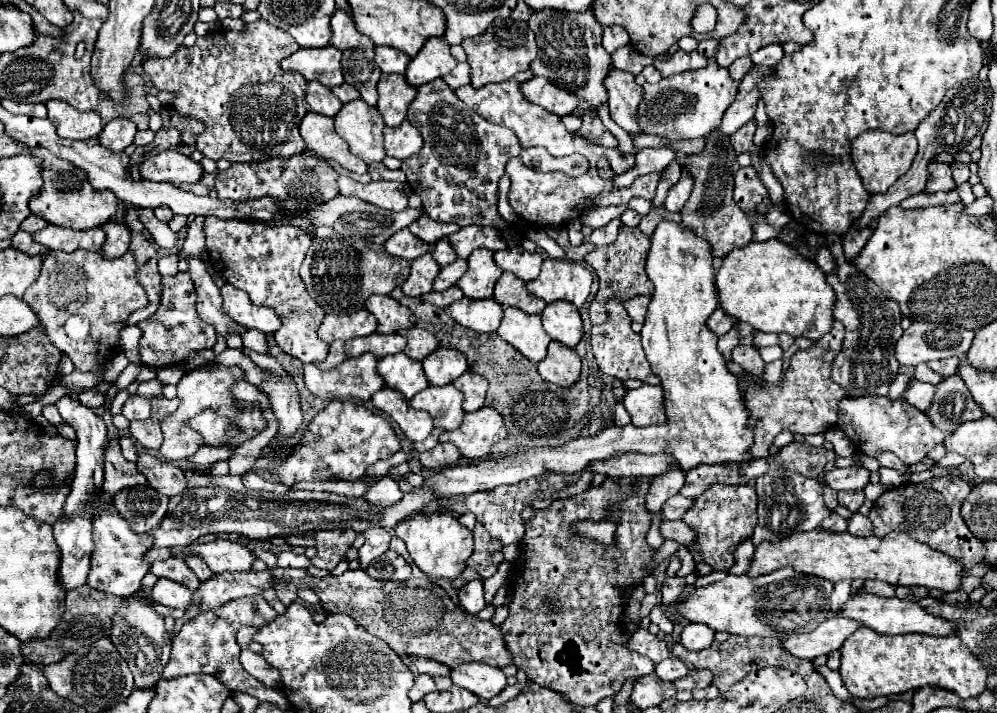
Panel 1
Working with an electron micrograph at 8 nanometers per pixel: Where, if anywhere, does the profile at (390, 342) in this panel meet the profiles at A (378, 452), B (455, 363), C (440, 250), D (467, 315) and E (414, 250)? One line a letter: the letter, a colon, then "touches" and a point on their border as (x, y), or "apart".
A: apart
B: apart
C: apart
D: apart
E: apart

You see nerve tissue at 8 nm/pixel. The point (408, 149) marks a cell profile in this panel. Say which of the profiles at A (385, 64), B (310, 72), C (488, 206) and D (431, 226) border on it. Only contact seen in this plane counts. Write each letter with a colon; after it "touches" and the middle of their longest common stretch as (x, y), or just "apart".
A: apart
B: apart
C: touches (421, 138)
D: apart

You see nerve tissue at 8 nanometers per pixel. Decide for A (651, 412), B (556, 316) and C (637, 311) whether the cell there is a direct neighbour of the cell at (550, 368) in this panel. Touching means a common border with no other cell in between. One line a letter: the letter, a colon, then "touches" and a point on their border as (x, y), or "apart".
A: apart
B: touches (563, 344)
C: apart

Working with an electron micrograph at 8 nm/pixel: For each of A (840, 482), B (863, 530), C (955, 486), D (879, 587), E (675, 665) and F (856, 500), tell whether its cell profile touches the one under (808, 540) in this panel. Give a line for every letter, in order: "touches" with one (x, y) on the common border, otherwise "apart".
A: apart
B: touches (857, 535)
C: touches (922, 543)
D: touches (881, 580)
E: apart
F: apart

